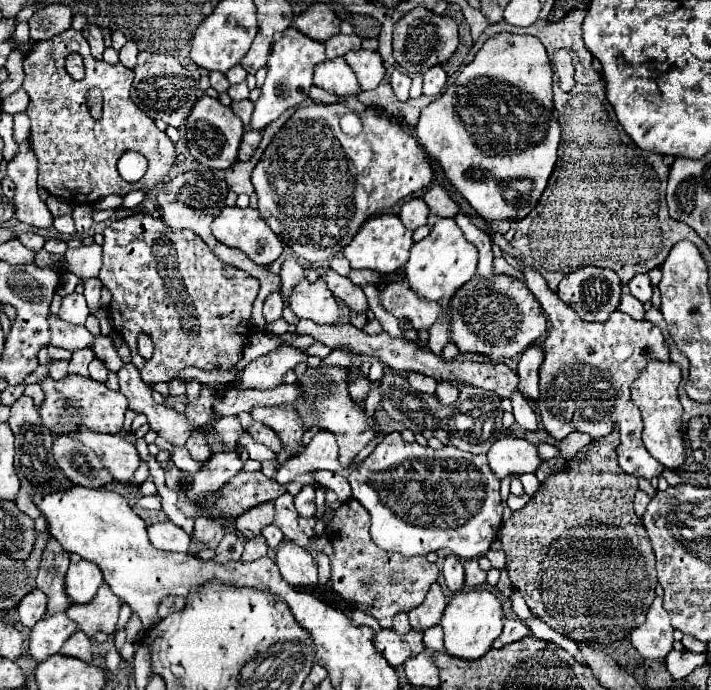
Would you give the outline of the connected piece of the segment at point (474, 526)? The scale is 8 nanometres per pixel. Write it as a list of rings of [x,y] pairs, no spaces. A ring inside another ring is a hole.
[[[387,433],[385,439],[375,447],[375,451],[357,465],[357,469],[347,477],[349,483],[351,483],[351,489],[353,489],[353,497],[369,511],[371,515],[371,539],[377,547],[381,547],[383,551],[389,551],[389,553],[397,553],[401,557],[415,557],[415,555],[427,555],[431,551],[443,551],[447,549],[449,553],[461,557],[461,559],[475,559],[479,555],[485,555],[493,543],[493,539],[497,537],[497,531],[501,529],[501,513],[503,513],[503,505],[501,505],[501,497],[499,497],[499,479],[497,475],[491,471],[489,463],[487,463],[487,457],[485,455],[473,455],[469,451],[461,451],[453,445],[443,445],[441,449],[431,449],[429,445],[419,445],[417,441],[413,443],[407,443],[403,441],[401,433]]]

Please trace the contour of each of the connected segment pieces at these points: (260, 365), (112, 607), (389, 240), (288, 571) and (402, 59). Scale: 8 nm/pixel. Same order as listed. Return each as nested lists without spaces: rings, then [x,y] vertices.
[[[281,345],[275,351],[251,361],[243,369],[241,389],[273,389],[283,381],[287,371],[295,369],[297,363],[307,361],[307,357],[309,355],[303,349]]]
[[[103,583],[101,589],[97,591],[97,597],[93,597],[93,601],[85,605],[71,605],[67,617],[77,621],[77,625],[81,625],[81,631],[87,633],[89,637],[93,637],[93,633],[97,631],[105,631],[107,635],[113,635],[119,609],[121,609],[121,599],[109,589],[107,583]]]
[[[391,213],[377,215],[377,217],[371,217],[359,229],[359,233],[343,249],[343,253],[349,259],[351,269],[373,269],[373,271],[381,271],[381,273],[393,273],[399,267],[403,267],[407,257],[409,257],[409,249],[413,245],[413,237],[411,235],[413,233],[409,233],[405,229],[405,225],[401,223],[401,219],[397,215],[391,215]]]
[[[283,541],[277,547],[277,559],[275,559],[281,577],[293,585],[293,587],[307,587],[307,585],[317,585],[317,565],[313,555],[303,549],[293,545],[291,541]]]
[[[415,7],[395,23],[393,57],[405,73],[423,75],[433,65],[447,61],[457,47],[457,41],[457,23],[451,17],[439,15],[425,7]]]

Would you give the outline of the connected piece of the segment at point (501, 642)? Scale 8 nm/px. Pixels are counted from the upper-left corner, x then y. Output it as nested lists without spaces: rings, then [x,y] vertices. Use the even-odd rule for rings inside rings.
[[[507,619],[505,627],[503,627],[503,633],[493,641],[493,647],[505,647],[509,643],[515,643],[515,641],[527,637],[527,635],[529,635],[529,627],[525,623]]]

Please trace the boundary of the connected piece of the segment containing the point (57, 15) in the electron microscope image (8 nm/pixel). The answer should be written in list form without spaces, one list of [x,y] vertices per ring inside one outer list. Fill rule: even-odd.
[[[47,5],[39,9],[29,19],[31,39],[33,41],[51,39],[53,35],[71,27],[71,17],[73,17],[73,11],[67,5]]]

